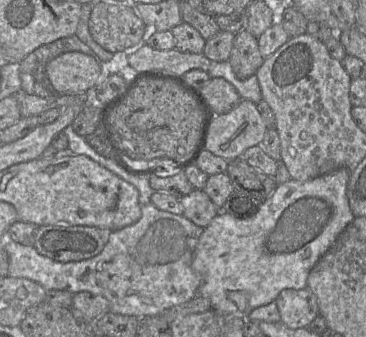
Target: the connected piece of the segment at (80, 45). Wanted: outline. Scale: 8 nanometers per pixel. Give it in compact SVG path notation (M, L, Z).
M76 35L44 44L21 61L21 90L30 95L37 94L48 98L60 96L46 75L46 65L60 54L71 51L79 51L96 57L92 49Z

